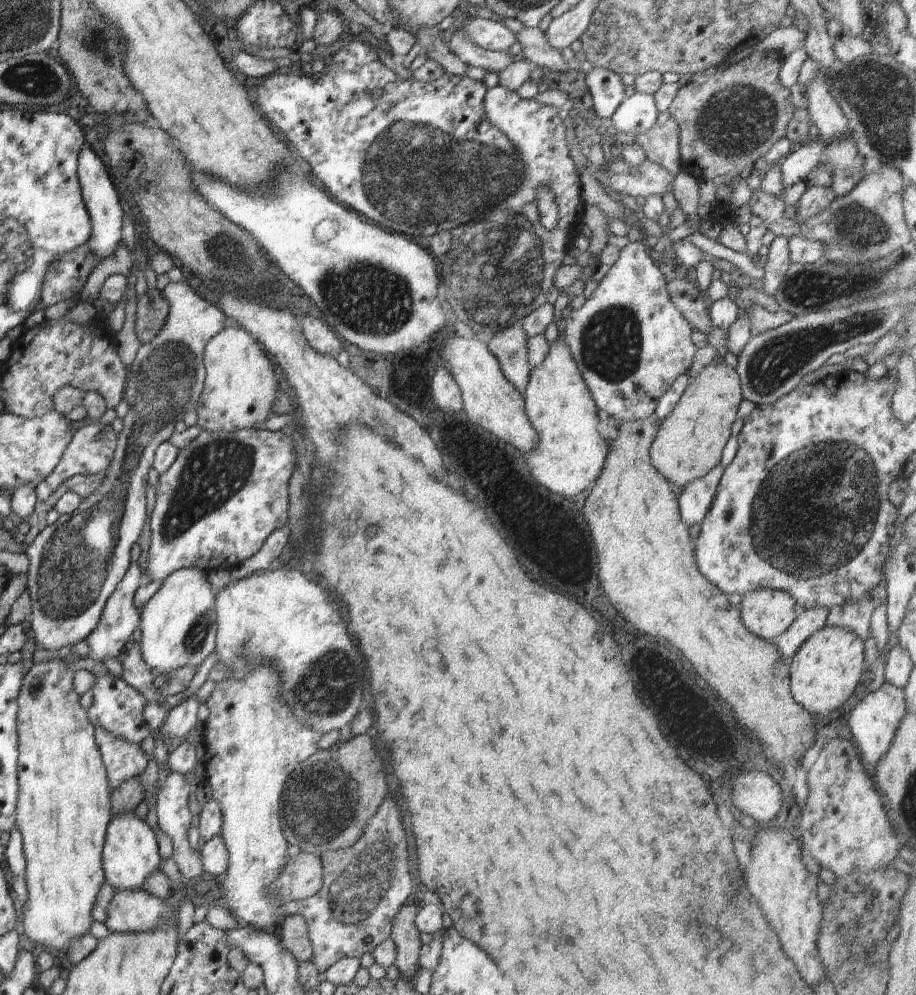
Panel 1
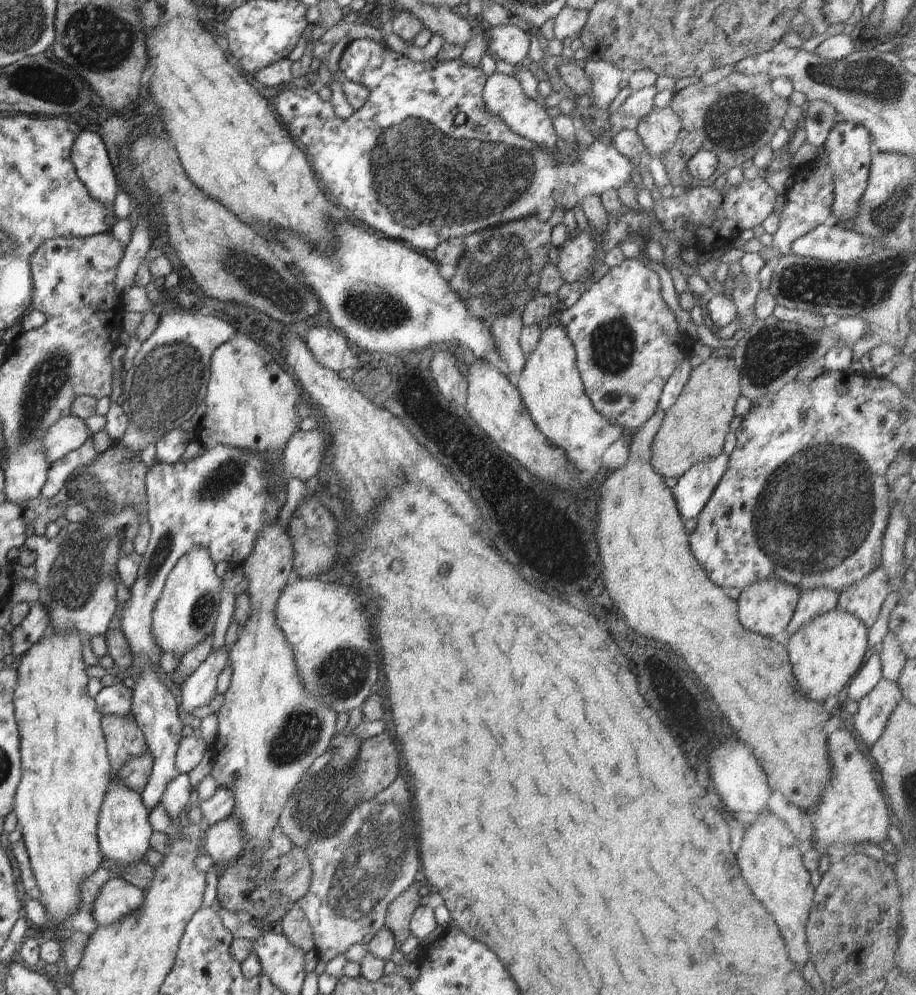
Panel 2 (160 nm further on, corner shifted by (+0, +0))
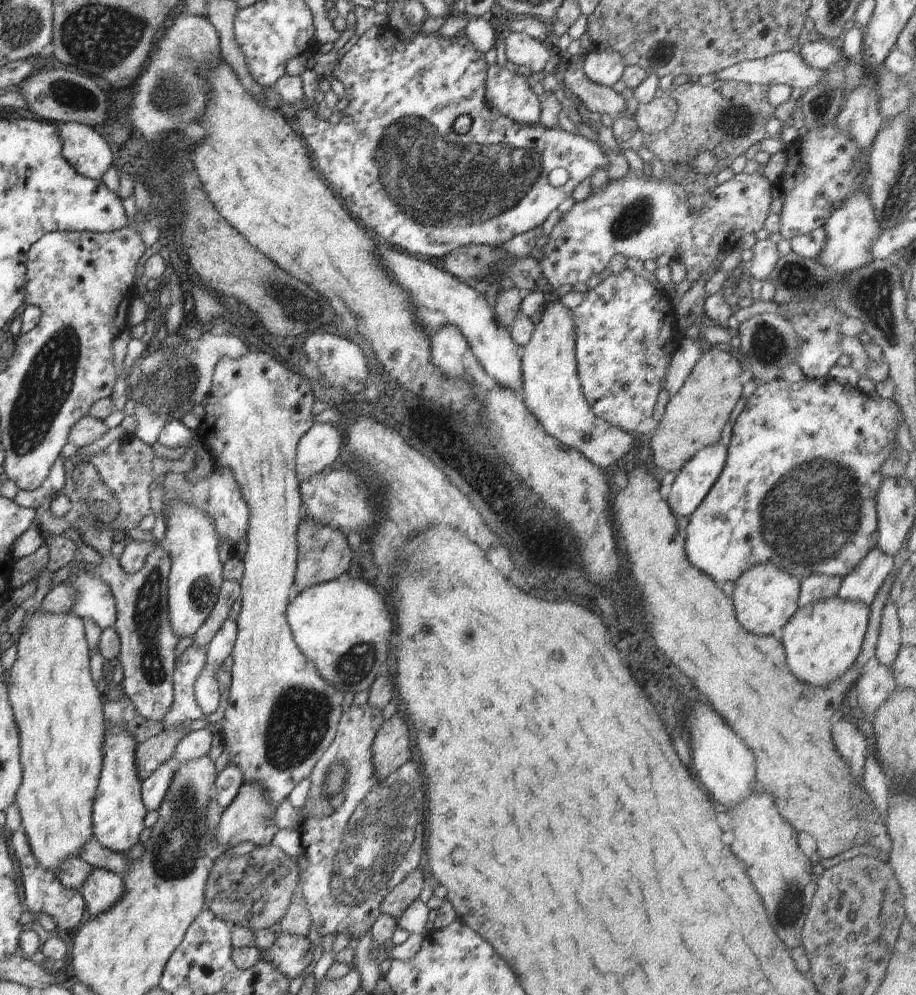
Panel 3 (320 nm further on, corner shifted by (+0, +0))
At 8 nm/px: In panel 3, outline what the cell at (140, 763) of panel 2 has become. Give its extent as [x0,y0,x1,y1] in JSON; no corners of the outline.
[135,723,189,782]

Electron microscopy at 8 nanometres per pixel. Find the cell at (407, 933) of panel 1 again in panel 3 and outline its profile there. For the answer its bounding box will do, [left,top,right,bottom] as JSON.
[380,869,426,922]

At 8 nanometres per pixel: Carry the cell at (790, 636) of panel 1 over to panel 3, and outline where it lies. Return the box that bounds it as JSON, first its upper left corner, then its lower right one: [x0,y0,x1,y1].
[798,573,842,606]

